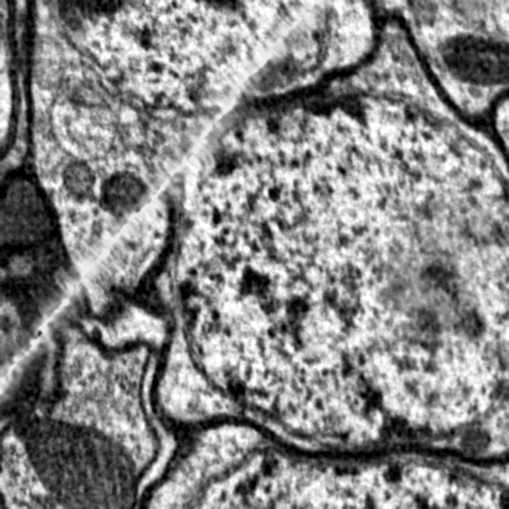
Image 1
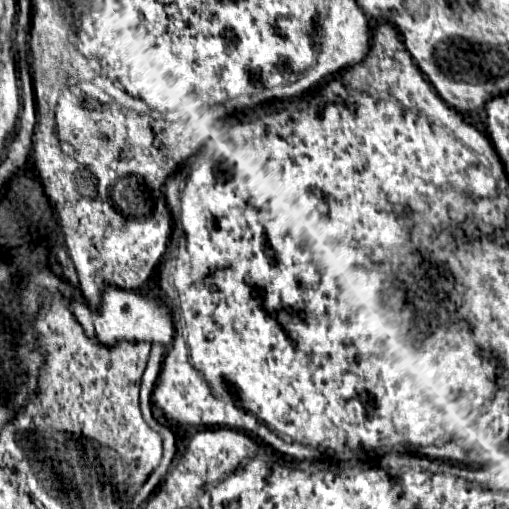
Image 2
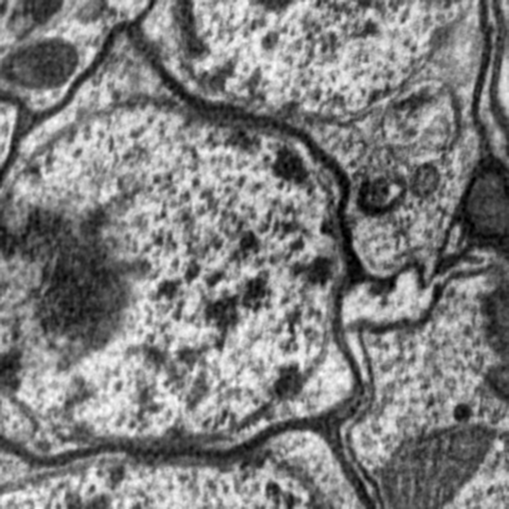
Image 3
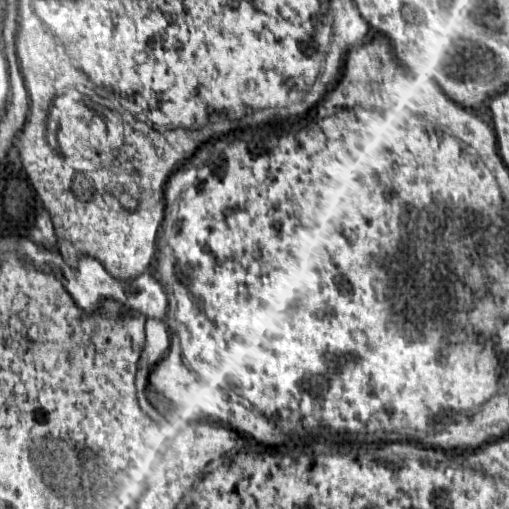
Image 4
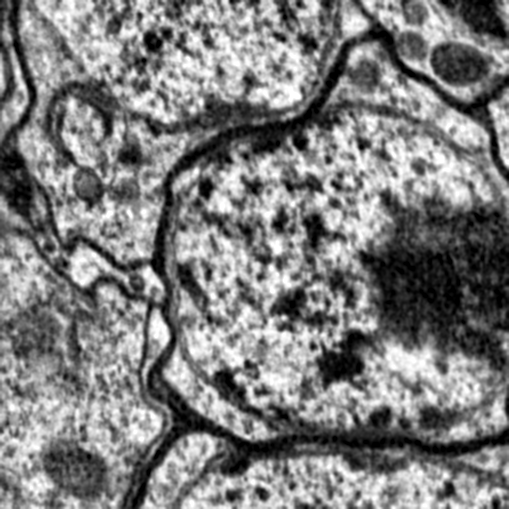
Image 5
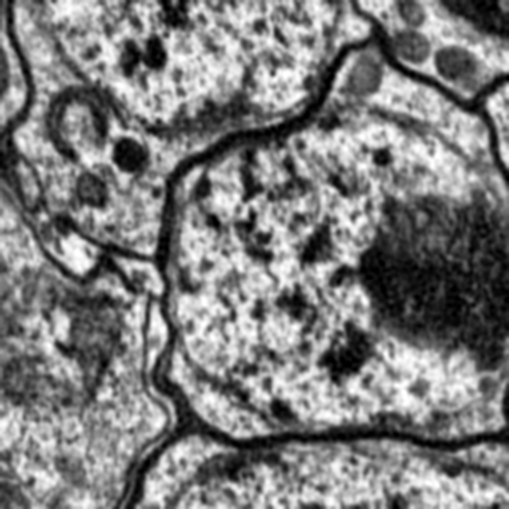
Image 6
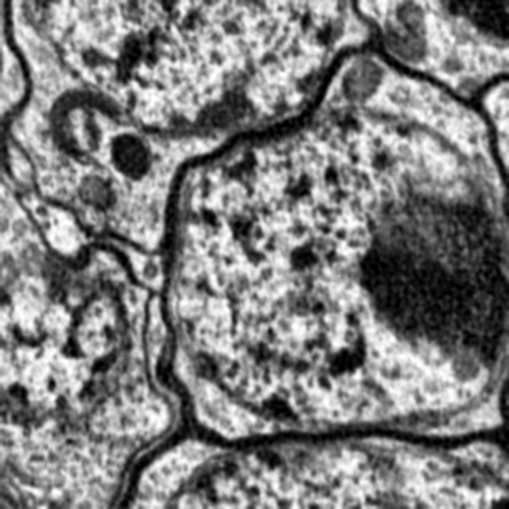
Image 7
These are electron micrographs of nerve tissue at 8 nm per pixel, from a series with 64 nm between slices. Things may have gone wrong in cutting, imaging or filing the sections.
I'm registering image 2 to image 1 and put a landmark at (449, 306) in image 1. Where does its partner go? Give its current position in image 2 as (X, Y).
(443, 306)

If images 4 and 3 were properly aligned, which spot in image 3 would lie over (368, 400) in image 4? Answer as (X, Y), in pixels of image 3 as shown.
(143, 404)

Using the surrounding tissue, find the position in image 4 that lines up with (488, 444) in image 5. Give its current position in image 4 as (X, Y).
(491, 440)

